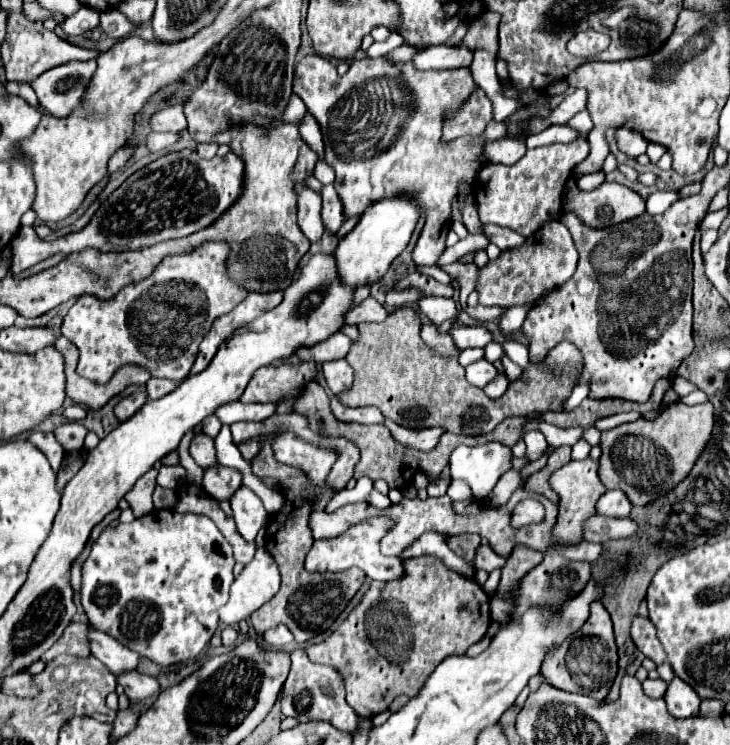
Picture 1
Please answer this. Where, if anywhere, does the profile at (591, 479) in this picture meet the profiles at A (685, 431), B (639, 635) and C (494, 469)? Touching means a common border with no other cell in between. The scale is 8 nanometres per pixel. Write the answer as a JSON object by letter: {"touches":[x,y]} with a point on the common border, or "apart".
{"A":{"touches":[599,476]},"B":"apart","C":"apart"}

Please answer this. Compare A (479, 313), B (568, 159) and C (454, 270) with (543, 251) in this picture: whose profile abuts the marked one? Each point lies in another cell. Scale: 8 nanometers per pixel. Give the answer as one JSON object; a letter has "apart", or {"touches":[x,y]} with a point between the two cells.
{"A":{"touches":[493,304]},"B":{"touches":[541,226]},"C":{"touches":[476,277]}}

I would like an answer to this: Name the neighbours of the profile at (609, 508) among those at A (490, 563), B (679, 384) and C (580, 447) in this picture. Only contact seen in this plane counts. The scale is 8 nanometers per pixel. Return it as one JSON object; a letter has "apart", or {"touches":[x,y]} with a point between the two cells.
{"A":"apart","B":"apart","C":"apart"}

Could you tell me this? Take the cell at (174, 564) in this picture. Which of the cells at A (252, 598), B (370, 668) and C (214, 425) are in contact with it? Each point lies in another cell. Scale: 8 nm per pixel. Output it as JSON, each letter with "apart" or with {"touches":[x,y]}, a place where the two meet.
{"A":{"touches":[225,602]},"B":"apart","C":"apart"}

